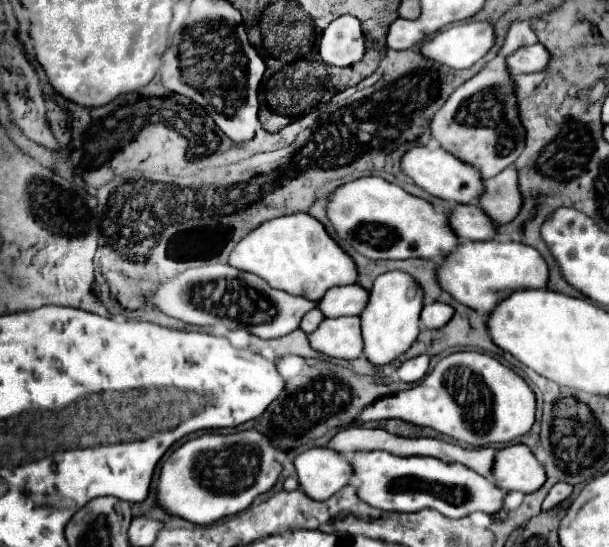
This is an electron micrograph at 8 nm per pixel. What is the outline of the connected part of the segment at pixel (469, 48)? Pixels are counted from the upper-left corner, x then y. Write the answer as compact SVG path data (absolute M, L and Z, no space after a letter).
M480 21L456 23L456 25L450 25L448 31L438 31L434 37L424 39L420 43L420 55L428 61L436 61L450 69L468 69L490 51L492 43L494 43L492 23L486 23L486 21L484 23L480 23Z

